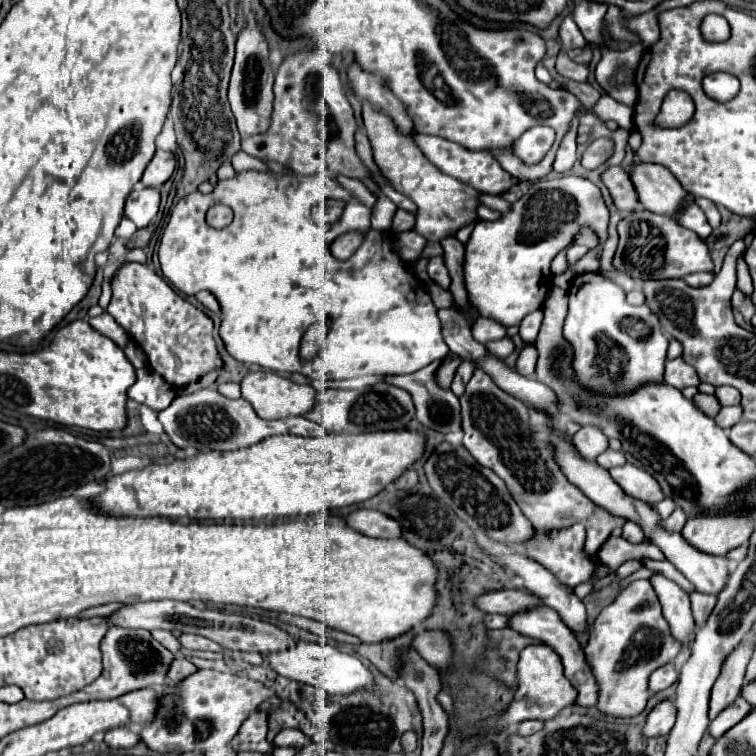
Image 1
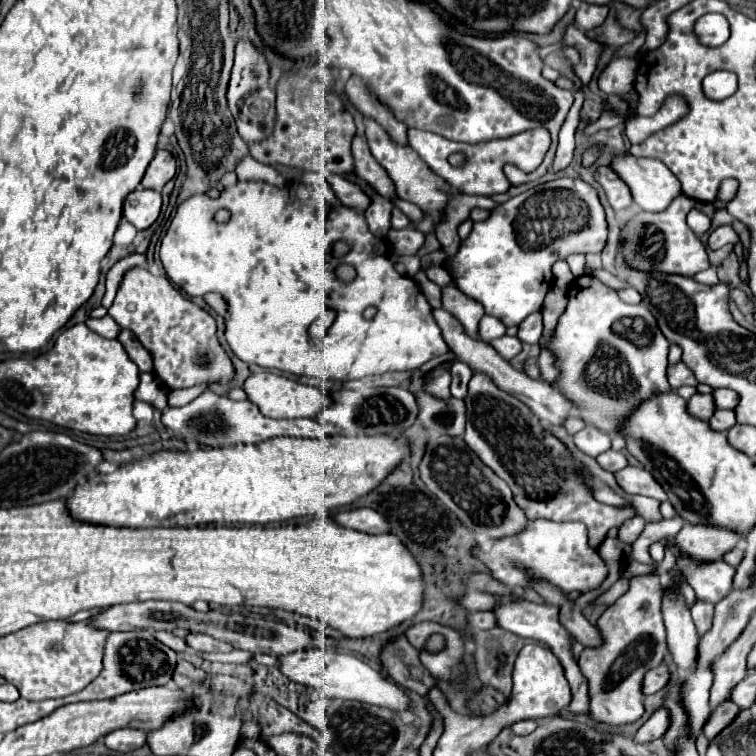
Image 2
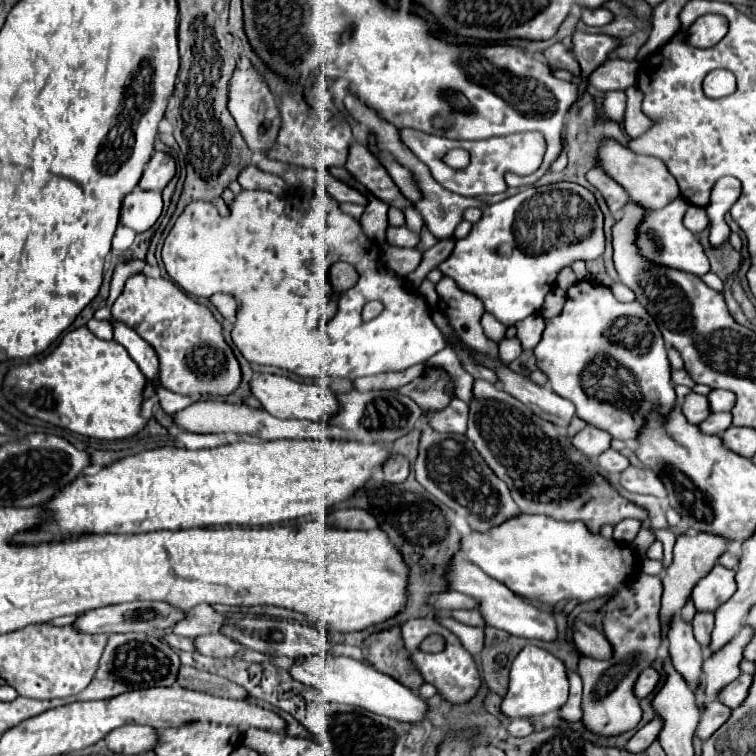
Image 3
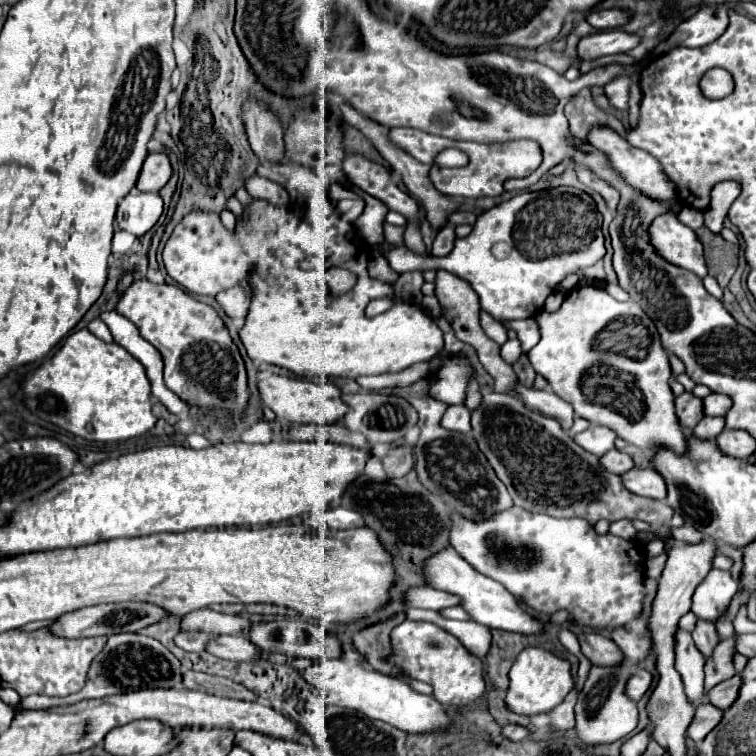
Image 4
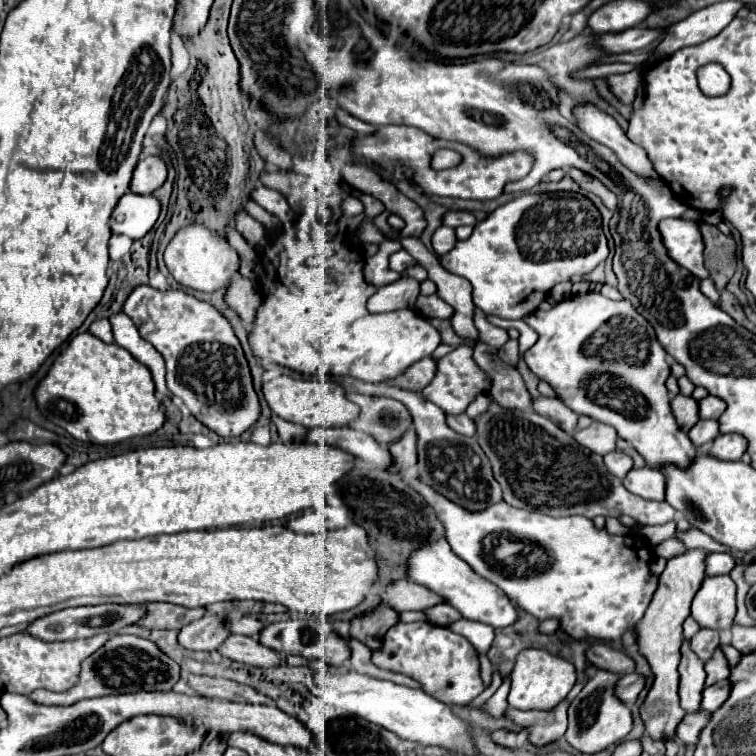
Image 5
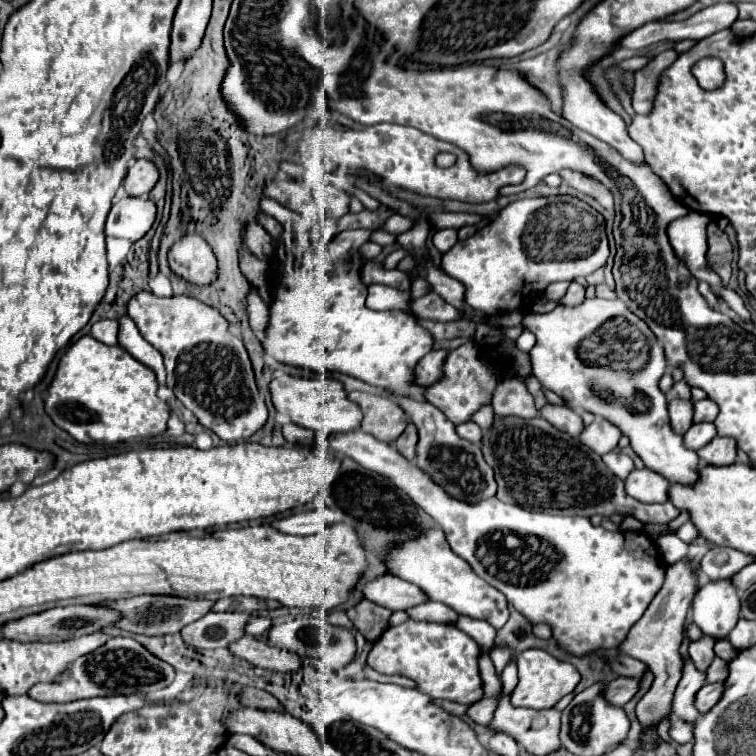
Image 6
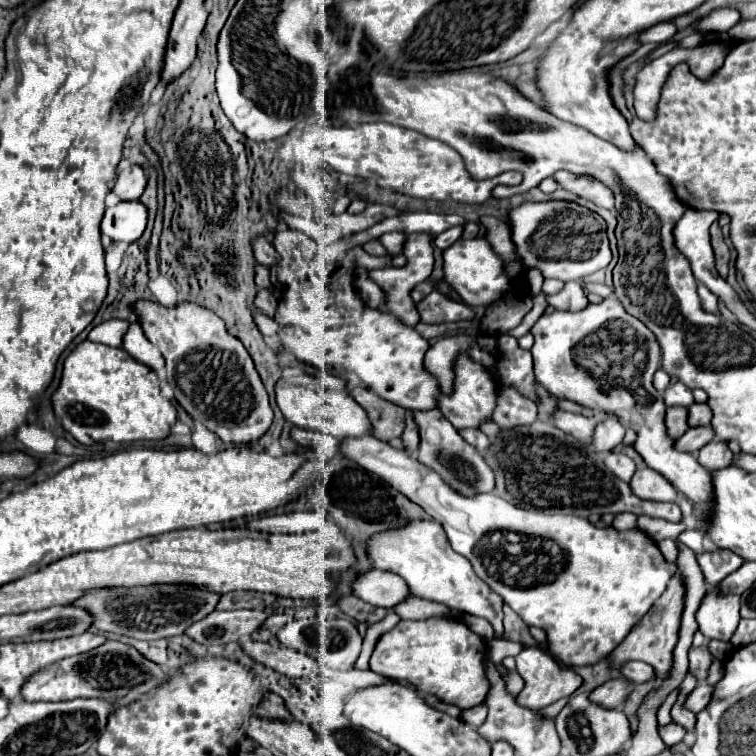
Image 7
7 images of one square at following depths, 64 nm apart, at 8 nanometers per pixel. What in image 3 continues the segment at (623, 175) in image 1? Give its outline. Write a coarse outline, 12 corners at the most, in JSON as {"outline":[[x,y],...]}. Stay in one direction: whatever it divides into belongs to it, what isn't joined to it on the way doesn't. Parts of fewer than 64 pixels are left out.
{"outline":[[602,168],[588,172],[588,182],[602,192],[612,212],[630,202],[618,182]]}

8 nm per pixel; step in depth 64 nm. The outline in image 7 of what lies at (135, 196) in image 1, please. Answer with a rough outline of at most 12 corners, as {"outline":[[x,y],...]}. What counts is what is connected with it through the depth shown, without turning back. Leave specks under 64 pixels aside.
{"outline":[[140,200],[106,208],[102,234],[136,242],[148,224]]}

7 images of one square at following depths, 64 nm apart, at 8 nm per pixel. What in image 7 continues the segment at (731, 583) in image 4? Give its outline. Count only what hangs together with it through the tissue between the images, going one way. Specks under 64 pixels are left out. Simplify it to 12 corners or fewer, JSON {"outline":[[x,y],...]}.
{"outline":[[708,588],[696,612],[706,638],[728,642],[740,596]]}

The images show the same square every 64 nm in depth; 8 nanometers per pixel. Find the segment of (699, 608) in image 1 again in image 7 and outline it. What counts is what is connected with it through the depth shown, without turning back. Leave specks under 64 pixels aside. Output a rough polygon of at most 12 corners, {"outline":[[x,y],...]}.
{"outline":[[708,646],[690,648],[690,672],[700,682],[712,662]]}

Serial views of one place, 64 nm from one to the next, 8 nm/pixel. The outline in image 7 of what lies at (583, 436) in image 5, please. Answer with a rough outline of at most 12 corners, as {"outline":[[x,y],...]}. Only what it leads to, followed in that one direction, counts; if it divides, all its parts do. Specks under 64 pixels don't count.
{"outline":[[616,418],[596,424],[592,448],[614,450],[624,438],[624,426]]}

